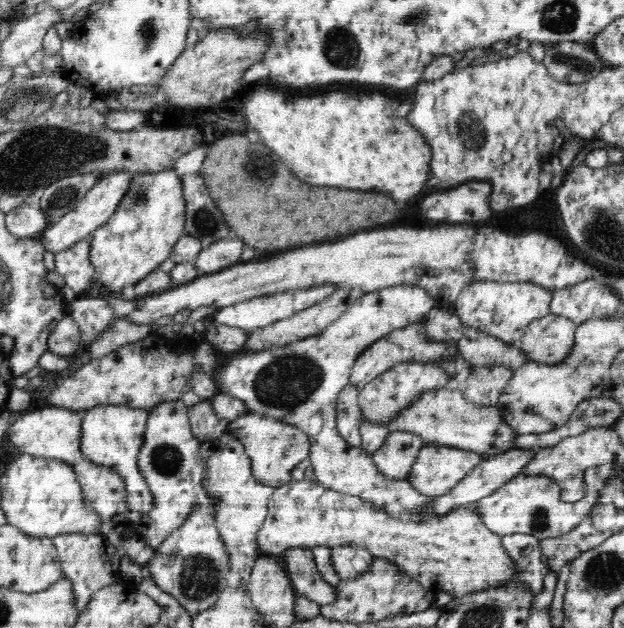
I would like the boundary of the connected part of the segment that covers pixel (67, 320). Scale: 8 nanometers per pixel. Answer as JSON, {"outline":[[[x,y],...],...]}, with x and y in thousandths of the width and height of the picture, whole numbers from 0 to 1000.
{"outline":[[[107,502],[96,508],[87,519],[75,540],[77,559],[96,568],[114,567],[127,556],[130,529],[125,514]]]}

